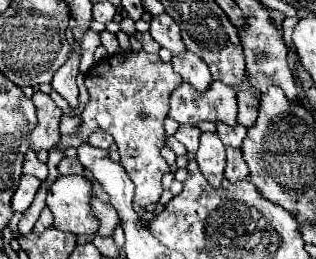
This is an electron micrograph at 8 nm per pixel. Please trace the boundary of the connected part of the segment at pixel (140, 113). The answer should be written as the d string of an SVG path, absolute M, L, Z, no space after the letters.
M145 50L141 52L119 52L113 56L107 56L105 60L97 62L87 74L85 74L85 88L89 92L89 102L83 112L83 124L75 134L69 138L61 138L59 148L69 148L69 146L79 146L85 138L89 138L91 132L95 130L107 130L119 148L121 154L121 164L135 182L135 206L149 206L157 204L161 198L161 176L169 172L169 164L161 158L161 148L165 146L165 130L163 130L163 120L169 110L169 96L171 92L181 84L179 74L175 74L173 66L169 62L163 62L159 54L149 54Z

